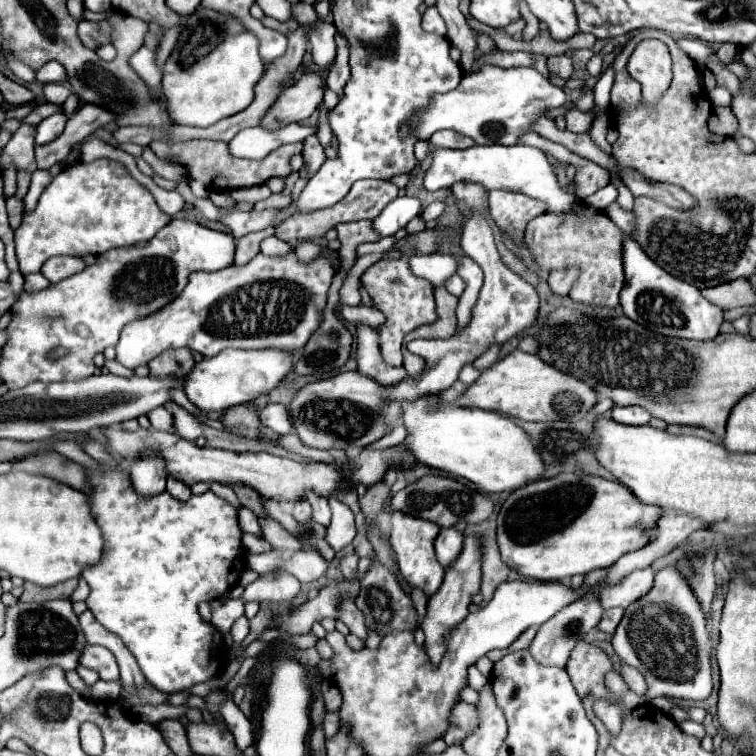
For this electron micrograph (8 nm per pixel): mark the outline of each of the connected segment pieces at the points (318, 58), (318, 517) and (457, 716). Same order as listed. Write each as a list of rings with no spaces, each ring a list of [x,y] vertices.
[[[320,21],[318,25],[312,25],[310,27],[310,33],[308,33],[308,41],[312,45],[312,57],[314,57],[314,63],[322,69],[330,67],[332,61],[336,59],[336,27],[332,23],[326,23],[326,21]]]
[[[308,493],[306,499],[312,505],[312,511],[314,511],[312,517],[314,517],[314,521],[324,525],[324,527],[328,527],[330,525],[330,505],[328,505],[328,501],[324,497],[316,495],[316,493]]]
[[[458,701],[458,705],[452,709],[452,715],[450,715],[450,729],[442,739],[446,741],[446,745],[462,745],[468,733],[476,729],[476,725],[478,725],[476,707],[464,701]]]

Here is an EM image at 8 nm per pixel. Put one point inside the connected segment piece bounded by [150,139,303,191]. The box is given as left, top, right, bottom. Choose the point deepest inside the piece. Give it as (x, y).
(208, 161)

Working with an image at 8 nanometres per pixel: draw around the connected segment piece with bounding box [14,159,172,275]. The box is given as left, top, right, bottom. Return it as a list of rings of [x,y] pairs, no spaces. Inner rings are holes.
[[[78,159],[66,165],[52,179],[52,183],[42,191],[34,211],[24,213],[22,225],[14,231],[18,265],[20,265],[22,275],[28,275],[28,273],[38,273],[42,263],[54,255],[74,255],[74,257],[86,255],[86,253],[98,255],[114,247],[150,241],[164,225],[168,225],[168,221],[172,221],[172,217],[160,211],[152,193],[128,173],[124,163],[110,161],[110,159],[96,159],[96,161],[86,163]]]

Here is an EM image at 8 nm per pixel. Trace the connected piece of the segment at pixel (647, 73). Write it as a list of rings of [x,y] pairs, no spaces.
[[[658,39],[640,41],[628,61],[628,73],[642,83],[644,105],[656,105],[672,81],[672,61],[668,47]]]

